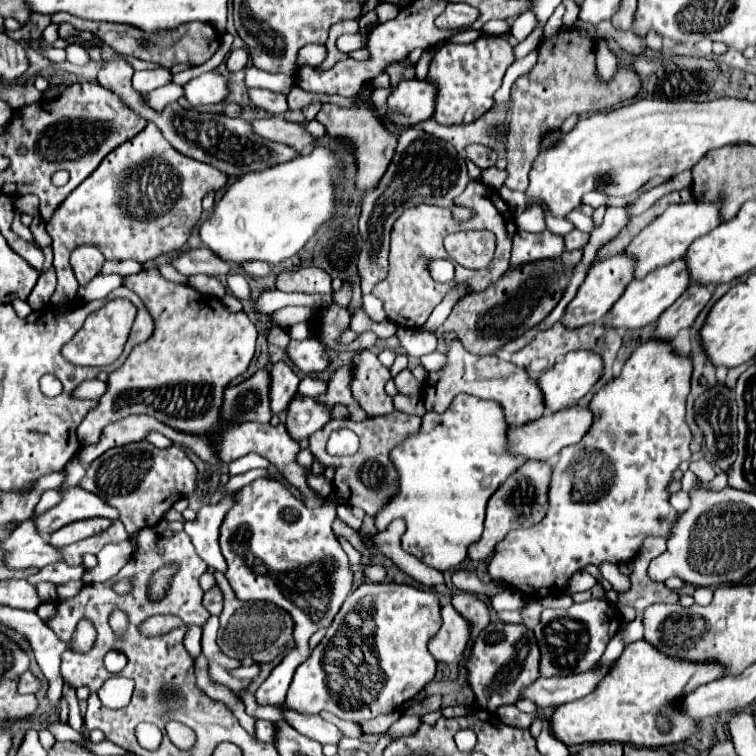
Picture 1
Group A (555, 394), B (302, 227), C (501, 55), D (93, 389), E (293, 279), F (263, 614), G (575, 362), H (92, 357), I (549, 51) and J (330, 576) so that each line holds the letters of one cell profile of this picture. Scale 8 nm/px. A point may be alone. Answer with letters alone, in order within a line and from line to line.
A G
B
C
D
E
F
H
I
J

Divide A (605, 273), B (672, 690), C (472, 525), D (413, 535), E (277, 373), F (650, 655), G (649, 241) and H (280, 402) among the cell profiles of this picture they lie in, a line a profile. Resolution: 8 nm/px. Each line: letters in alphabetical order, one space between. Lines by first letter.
A
B F
C D
E H
G

